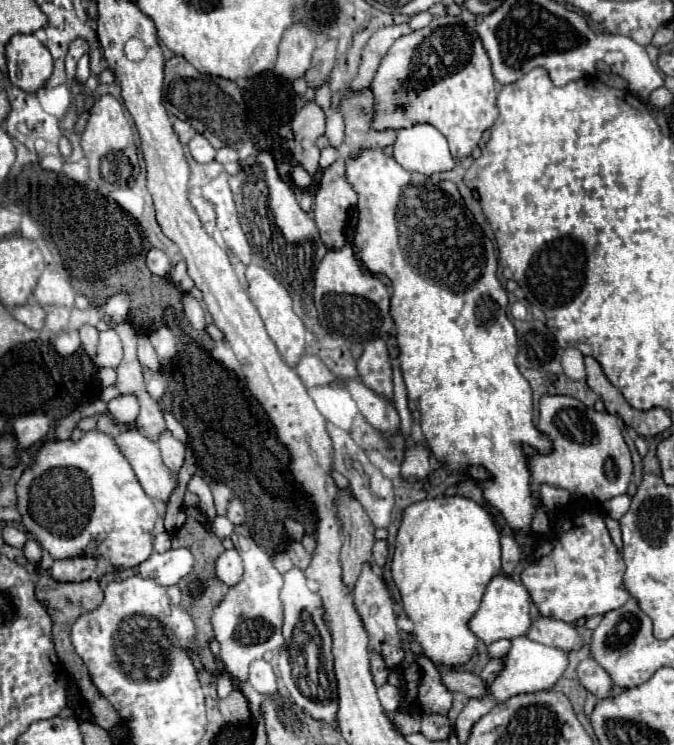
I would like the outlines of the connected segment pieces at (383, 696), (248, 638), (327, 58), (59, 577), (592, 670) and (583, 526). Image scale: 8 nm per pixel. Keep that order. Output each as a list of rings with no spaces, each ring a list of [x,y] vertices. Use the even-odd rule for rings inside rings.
[[[381,685],[377,689],[377,695],[379,695],[379,701],[381,701],[381,707],[387,711],[387,713],[395,713],[399,703],[401,703],[401,689],[395,687],[395,685]]]
[[[245,525],[235,527],[231,539],[245,563],[245,573],[243,579],[229,589],[225,599],[213,611],[213,629],[215,639],[221,643],[219,657],[225,663],[225,671],[239,681],[247,681],[249,665],[255,659],[261,659],[265,651],[283,647],[283,635],[281,635],[283,605],[279,601],[283,575],[275,569],[273,559],[251,541],[249,529]]]
[[[325,41],[321,47],[315,49],[311,71],[307,71],[305,75],[305,81],[309,87],[317,89],[319,85],[327,83],[335,65],[335,49],[337,49],[337,41]]]
[[[89,555],[61,559],[61,561],[53,561],[49,575],[61,583],[81,583],[81,581],[87,581],[93,577],[95,565],[97,565],[97,559],[89,557]]]
[[[587,657],[585,661],[579,663],[577,677],[579,677],[581,685],[587,691],[591,691],[597,699],[605,699],[613,691],[613,681],[611,681],[609,673],[593,657]]]
[[[585,511],[559,525],[559,543],[543,563],[531,563],[521,573],[521,583],[531,591],[531,599],[543,617],[575,623],[581,617],[605,615],[623,607],[631,597],[623,587],[625,563],[613,545],[601,511]]]

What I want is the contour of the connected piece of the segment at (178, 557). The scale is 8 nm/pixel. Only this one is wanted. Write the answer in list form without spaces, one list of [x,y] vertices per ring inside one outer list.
[[[169,549],[165,553],[153,553],[139,565],[139,575],[155,579],[159,585],[177,585],[179,579],[193,569],[193,555],[189,549]]]

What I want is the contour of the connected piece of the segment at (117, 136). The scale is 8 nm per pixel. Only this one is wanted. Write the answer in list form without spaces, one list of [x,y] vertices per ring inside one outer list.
[[[103,95],[95,101],[95,105],[91,107],[89,111],[89,121],[87,121],[87,127],[81,135],[81,145],[83,145],[83,151],[85,151],[85,157],[89,161],[89,177],[99,183],[101,181],[101,171],[99,171],[99,161],[101,157],[113,153],[113,151],[123,151],[133,169],[139,167],[139,159],[137,159],[137,147],[135,147],[135,139],[133,139],[133,129],[125,117],[125,111],[121,107],[121,103],[113,97],[113,95]]]

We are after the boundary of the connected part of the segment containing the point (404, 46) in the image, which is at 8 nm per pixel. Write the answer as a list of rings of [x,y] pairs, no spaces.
[[[449,15],[435,17],[431,25],[427,25],[425,29],[399,37],[391,45],[387,55],[381,59],[381,65],[369,87],[373,93],[373,107],[375,107],[371,127],[375,131],[407,129],[419,123],[429,123],[445,135],[453,157],[469,157],[471,151],[483,139],[485,129],[489,129],[499,115],[495,103],[497,99],[495,79],[491,75],[491,63],[487,59],[487,53],[483,51],[481,39],[473,29],[467,29],[465,25],[451,25]]]

